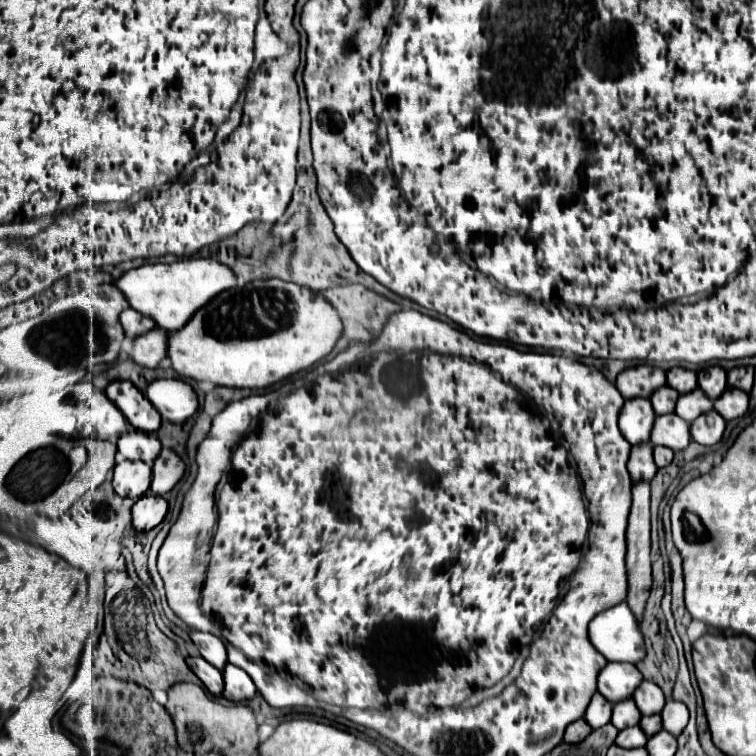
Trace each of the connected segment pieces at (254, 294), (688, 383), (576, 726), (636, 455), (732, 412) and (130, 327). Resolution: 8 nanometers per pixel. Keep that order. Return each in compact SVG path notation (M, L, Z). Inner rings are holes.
M278 278L256 280L244 288L220 292L214 300L202 306L186 326L170 332L168 358L172 362L172 370L182 378L192 378L198 382L208 380L216 386L230 388L266 388L324 358L334 348L340 332L342 322L338 312L320 294Z
M672 368L666 372L668 378L668 386L678 390L680 394L692 392L698 384L696 384L696 372L692 370L684 370L684 368Z
M580 718L580 720L572 722L572 724L566 728L566 732L564 732L564 742L576 744L576 742L584 740L590 732L592 732L592 728L588 726L588 722L586 722L584 718Z
M638 444L632 448L630 460L628 460L628 472L632 482L652 482L652 478L658 472L658 466L652 460L652 444Z
M726 388L726 392L714 400L714 408L720 412L720 416L724 416L726 422L740 418L748 410L748 394L740 392L738 388Z
M126 308L122 314L120 314L120 324L124 328L124 334L128 338L136 338L152 328L156 328L156 322L148 316L142 316L140 312L132 310L132 308Z

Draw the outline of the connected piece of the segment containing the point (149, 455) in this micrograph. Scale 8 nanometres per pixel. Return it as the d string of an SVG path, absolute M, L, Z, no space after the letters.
M130 430L120 436L118 452L126 460L144 460L148 466L152 466L156 456L160 454L160 440L154 434Z

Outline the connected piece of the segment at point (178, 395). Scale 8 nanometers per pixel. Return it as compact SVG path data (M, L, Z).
M154 380L146 390L146 398L172 424L186 422L198 410L192 386L182 380Z

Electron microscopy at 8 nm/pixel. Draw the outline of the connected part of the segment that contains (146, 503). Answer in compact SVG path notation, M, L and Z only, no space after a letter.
M146 494L132 506L132 526L138 532L152 530L164 520L166 510L168 510L168 502L162 496Z

